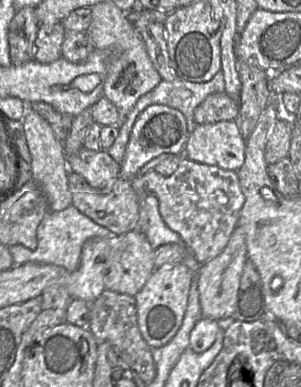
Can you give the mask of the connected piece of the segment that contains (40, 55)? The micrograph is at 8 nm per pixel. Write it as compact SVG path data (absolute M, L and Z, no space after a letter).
M62 22L40 25L35 41L35 60L48 64L62 57L62 44L67 35Z

